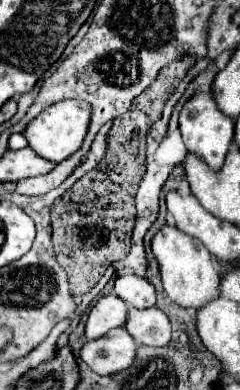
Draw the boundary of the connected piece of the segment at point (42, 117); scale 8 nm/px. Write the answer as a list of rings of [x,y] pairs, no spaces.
[[[64,99],[64,101],[58,101],[58,103],[50,105],[38,117],[34,117],[26,125],[24,137],[26,137],[28,145],[40,157],[44,157],[52,163],[60,163],[68,155],[72,155],[76,149],[80,149],[82,139],[84,139],[86,129],[88,129],[88,121],[90,121],[90,105],[88,103],[76,101],[76,99]]]

